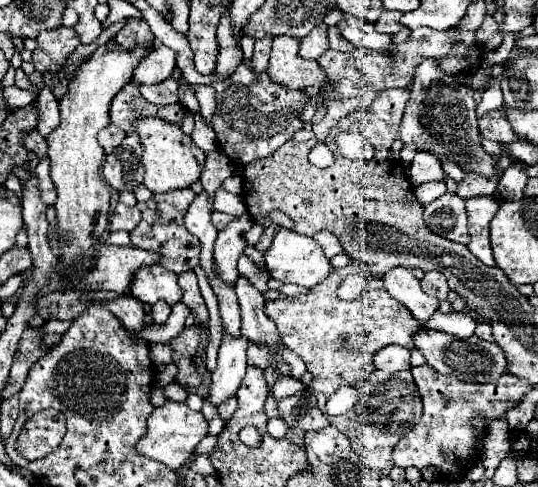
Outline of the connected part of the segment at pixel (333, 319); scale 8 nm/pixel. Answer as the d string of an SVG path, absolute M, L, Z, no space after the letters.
M354 263L336 269L322 285L310 289L308 293L266 301L264 309L266 315L278 325L284 345L290 351L294 351L304 361L306 369L314 375L312 387L324 391L326 395L332 395L340 385L356 385L362 379L366 379L374 371L372 365L374 353L386 347L388 343L414 349L412 335L420 329L420 323L412 317L412 313L402 303L394 301L394 297L390 297L390 293L382 285L382 279L378 277L366 279L366 273L360 271Z

